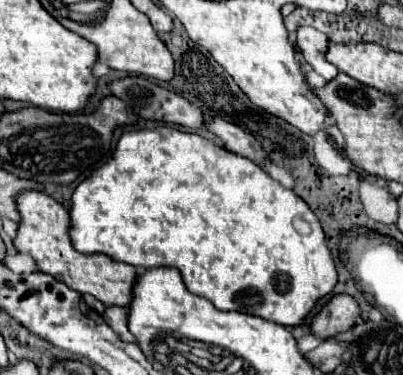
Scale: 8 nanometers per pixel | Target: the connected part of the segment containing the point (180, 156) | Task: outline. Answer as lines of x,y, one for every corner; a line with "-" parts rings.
157,127
157,129
143,129
143,131
129,131
123,133
113,157
99,167
89,179
85,179
73,193
73,203
71,203
71,241
79,253
93,255
93,253
103,253
111,257
113,261
129,263
133,267
143,267
143,269
153,269
153,267
175,267
183,273
183,283
185,287
199,295
209,299
217,309
221,311
239,311
247,315
255,315
285,327
297,327
303,325
307,315
313,311
315,303
325,297
327,293
333,291
337,283
337,269
333,255
325,243
325,233
321,229
319,219
315,213
307,207
307,203
295,195
291,189
285,189
279,181
271,179
257,163
247,161
235,153
229,153
209,139
203,139
195,133
181,133
169,127

